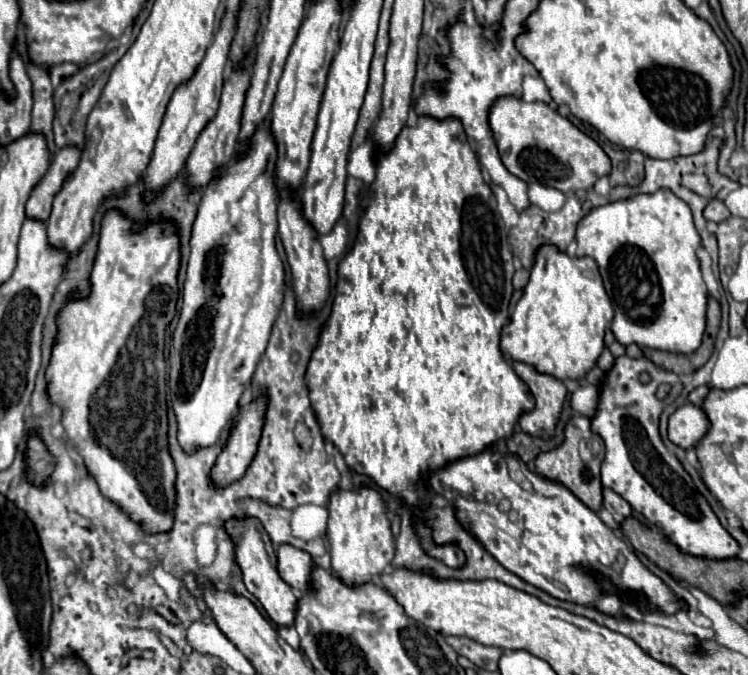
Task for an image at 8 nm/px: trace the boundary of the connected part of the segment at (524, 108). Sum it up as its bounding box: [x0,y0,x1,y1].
[489,96,611,192]

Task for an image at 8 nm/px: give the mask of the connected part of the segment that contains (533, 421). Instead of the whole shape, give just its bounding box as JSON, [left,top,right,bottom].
[511,360,567,438]

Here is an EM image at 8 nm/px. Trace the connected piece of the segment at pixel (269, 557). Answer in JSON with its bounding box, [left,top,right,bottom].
[225,516,297,626]

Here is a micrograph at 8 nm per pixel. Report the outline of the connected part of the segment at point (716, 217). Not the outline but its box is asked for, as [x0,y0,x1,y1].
[703,200,729,222]

